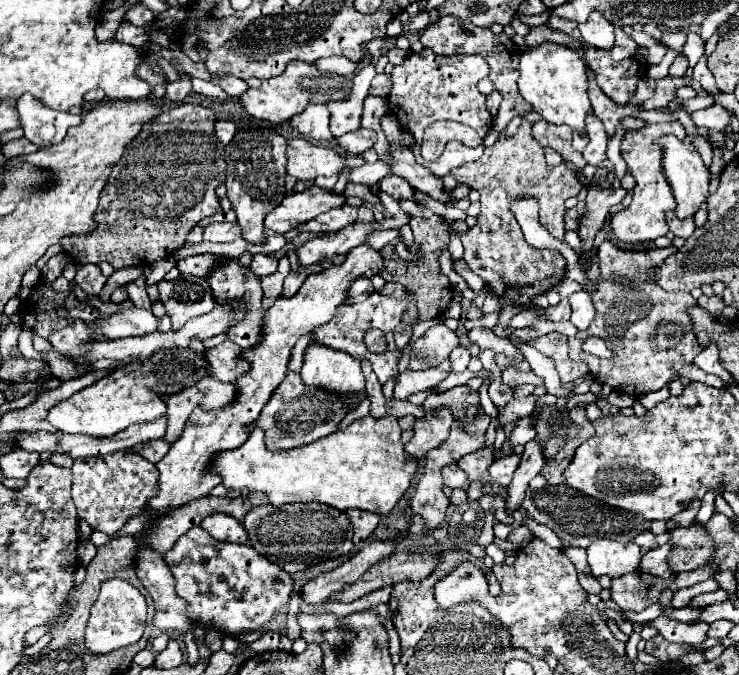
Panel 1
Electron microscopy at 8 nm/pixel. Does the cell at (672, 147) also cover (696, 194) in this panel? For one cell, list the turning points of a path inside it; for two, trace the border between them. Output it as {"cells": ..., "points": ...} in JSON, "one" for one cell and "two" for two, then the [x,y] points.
{"cells":"one","points":[[695,192]]}

